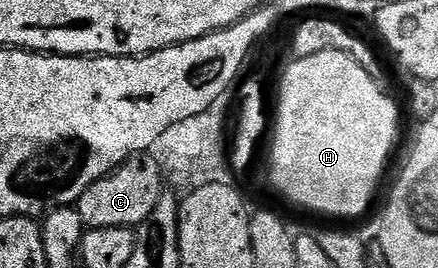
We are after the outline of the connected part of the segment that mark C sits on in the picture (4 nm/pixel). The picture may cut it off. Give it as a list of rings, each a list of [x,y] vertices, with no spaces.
[[[135,157],[110,172],[105,179],[97,179],[76,204],[87,228],[129,227],[137,228],[156,209],[164,194],[164,176],[153,158]]]

